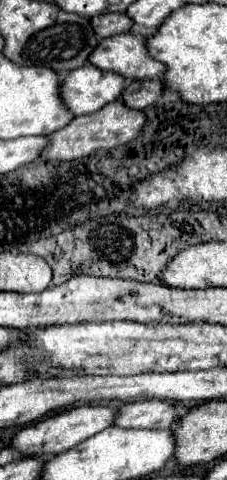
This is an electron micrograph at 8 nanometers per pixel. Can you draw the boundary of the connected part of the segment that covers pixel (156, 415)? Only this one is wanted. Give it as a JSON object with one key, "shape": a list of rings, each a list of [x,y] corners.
{"shape":[[[138,400],[118,408],[114,424],[118,428],[160,428],[170,430],[178,414],[172,404],[162,400]]]}

